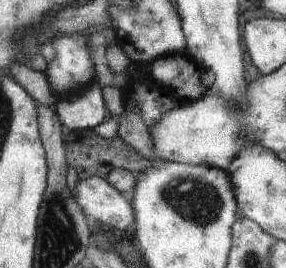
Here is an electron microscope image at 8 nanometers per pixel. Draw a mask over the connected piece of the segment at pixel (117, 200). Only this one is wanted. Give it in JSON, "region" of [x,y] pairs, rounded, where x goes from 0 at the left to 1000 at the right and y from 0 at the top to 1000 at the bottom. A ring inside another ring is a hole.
{"region":[[[343,657],[311,668],[273,668],[262,690],[269,765],[290,780],[290,795],[318,802],[336,828],[364,836],[378,854],[413,869],[451,869],[451,851],[472,832],[472,795],[458,772],[458,746],[444,750],[388,683]]]}

